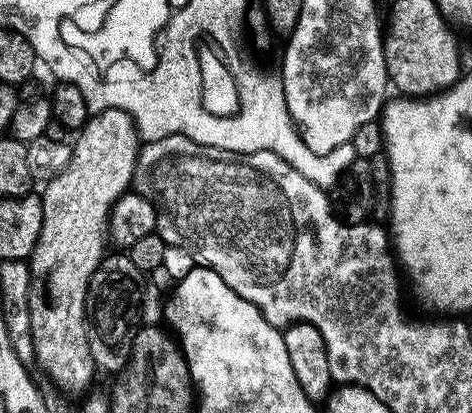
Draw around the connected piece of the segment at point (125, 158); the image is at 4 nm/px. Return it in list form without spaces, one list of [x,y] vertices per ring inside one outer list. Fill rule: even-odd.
[[[119,108],[93,113],[77,136],[68,166],[41,193],[40,238],[28,261],[32,356],[35,361],[38,359],[47,378],[66,392],[82,392],[94,380],[86,291],[104,255],[102,240],[104,244],[110,208],[128,191],[140,151],[134,119]]]

